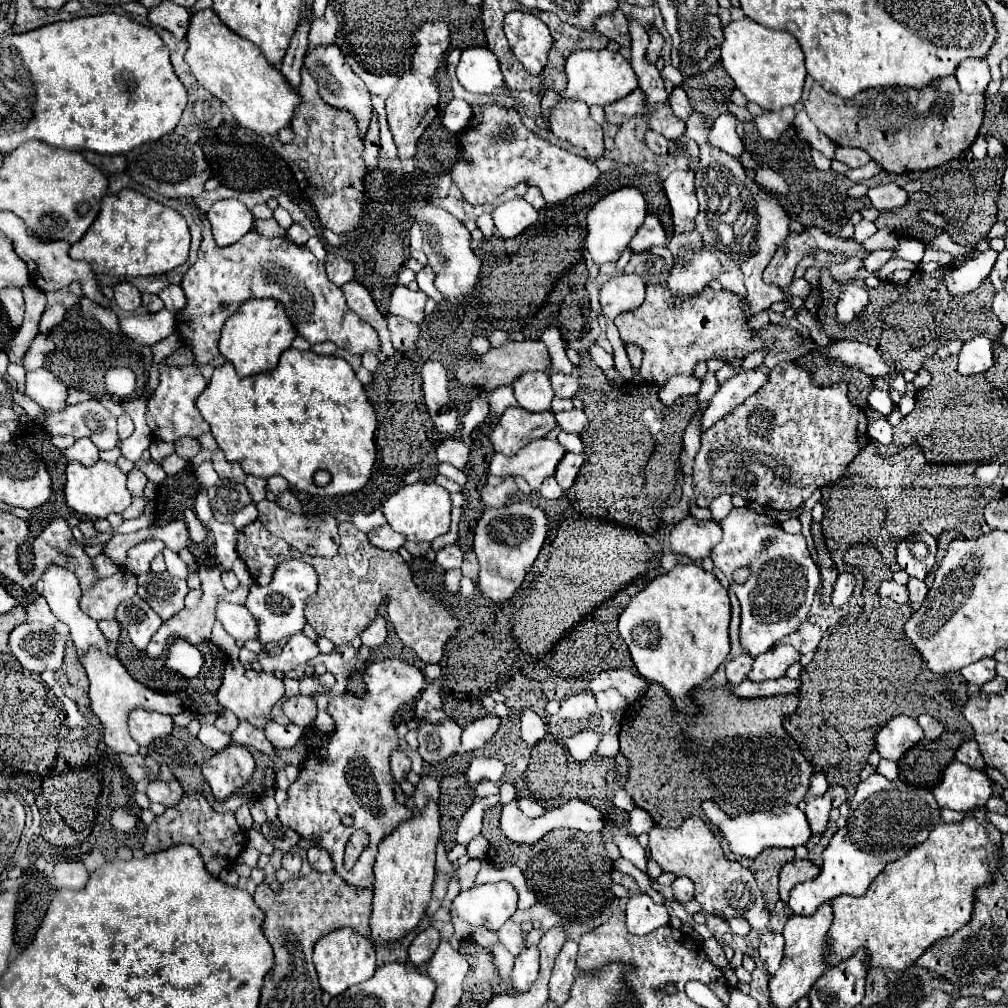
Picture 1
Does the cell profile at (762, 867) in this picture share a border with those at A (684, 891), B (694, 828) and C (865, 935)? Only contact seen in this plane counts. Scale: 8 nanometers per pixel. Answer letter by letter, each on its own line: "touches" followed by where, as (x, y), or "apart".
A: apart
B: touches (756, 884)
C: apart

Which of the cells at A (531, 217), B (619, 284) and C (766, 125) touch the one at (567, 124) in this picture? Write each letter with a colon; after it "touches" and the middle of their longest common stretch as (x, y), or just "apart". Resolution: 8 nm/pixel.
A: apart
B: apart
C: apart

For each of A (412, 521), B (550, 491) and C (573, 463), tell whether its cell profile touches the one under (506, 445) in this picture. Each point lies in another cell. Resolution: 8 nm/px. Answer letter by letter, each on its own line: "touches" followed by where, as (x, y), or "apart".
A: apart
B: apart
C: apart

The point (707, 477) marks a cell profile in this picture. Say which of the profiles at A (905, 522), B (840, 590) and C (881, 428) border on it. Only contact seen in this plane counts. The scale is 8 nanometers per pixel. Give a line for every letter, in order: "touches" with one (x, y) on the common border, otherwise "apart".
A: touches (846, 466)
B: apart
C: touches (867, 431)

